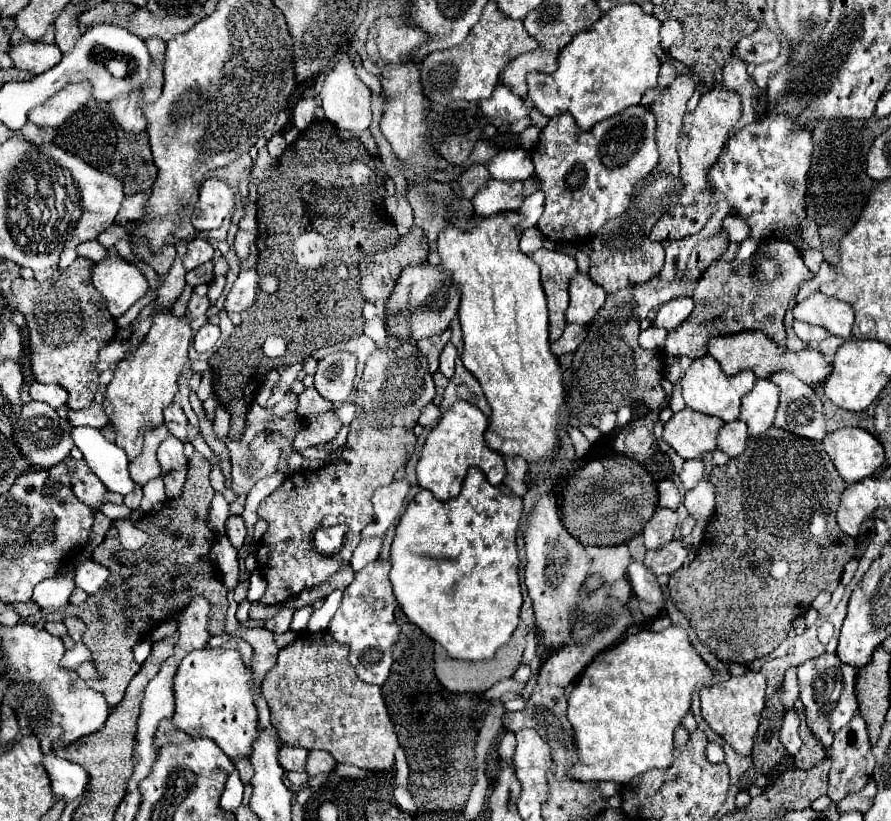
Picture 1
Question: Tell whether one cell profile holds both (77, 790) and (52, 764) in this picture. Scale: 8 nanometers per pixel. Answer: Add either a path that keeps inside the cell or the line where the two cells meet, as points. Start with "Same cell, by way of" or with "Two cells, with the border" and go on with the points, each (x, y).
Same cell, by way of (75, 790)

